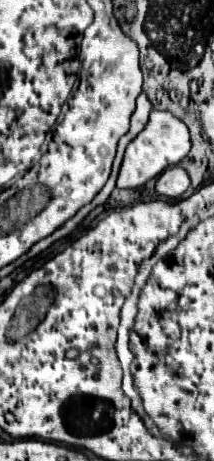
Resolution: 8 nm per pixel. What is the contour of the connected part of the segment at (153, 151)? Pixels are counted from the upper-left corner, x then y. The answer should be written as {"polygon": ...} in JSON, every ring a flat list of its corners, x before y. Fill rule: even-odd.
{"polygon":[[153,110,145,130,127,146,121,172,117,178,117,188,137,188,147,180,159,176,165,168,181,162,191,148,187,126,167,110]]}

